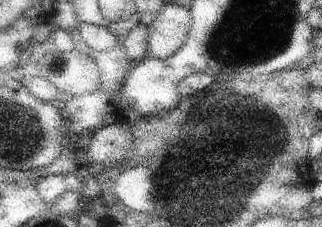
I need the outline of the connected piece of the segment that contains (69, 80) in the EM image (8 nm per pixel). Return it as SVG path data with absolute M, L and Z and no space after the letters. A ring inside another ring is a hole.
M49 48L39 62L39 76L49 79L63 99L90 95L100 87L96 60L76 48L65 52Z

